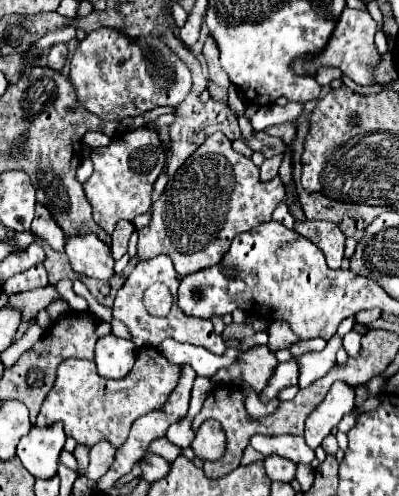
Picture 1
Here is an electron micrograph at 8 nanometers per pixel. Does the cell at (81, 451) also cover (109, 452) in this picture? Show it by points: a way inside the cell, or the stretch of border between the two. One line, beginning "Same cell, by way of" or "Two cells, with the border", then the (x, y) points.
Two cells, with the border (85, 474), (90, 463), (89, 451), (91, 451), (91, 448)

